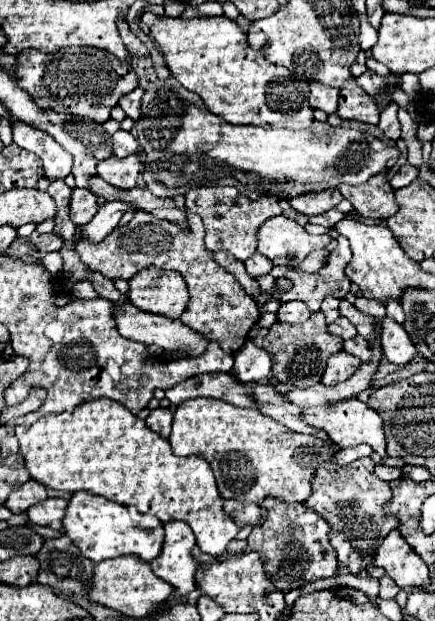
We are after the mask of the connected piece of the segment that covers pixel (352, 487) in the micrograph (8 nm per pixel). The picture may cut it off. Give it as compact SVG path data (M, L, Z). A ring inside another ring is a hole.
M371 457L357 459L349 465L325 461L315 471L313 493L305 501L305 507L313 509L329 523L331 527L329 539L333 549L337 551L339 565L349 567L353 575L357 575L361 569L365 569L371 563L385 535L391 529L395 529L395 521L391 517L385 517L381 511L381 505L391 499L389 483L381 481L373 473L373 467L375 463L371 461Z

